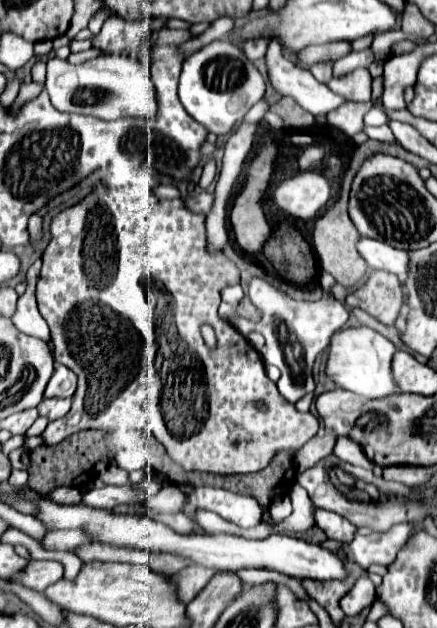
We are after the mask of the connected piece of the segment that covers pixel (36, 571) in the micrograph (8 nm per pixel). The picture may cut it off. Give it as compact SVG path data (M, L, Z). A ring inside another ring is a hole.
M31 561L29 567L19 575L19 583L43 593L49 585L63 577L63 563L59 561Z

